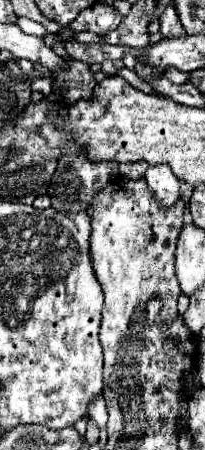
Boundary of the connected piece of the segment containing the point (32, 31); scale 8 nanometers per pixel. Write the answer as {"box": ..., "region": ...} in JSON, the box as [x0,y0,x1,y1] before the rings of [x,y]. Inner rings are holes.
{"box":[16,17,47,38],"region":[[[17,17],[16,24],[17,26],[20,27],[20,29],[23,32],[30,34],[30,35],[35,35],[40,38],[44,38],[45,35],[47,34],[47,30],[43,25],[37,22],[34,22],[28,18]]]}

